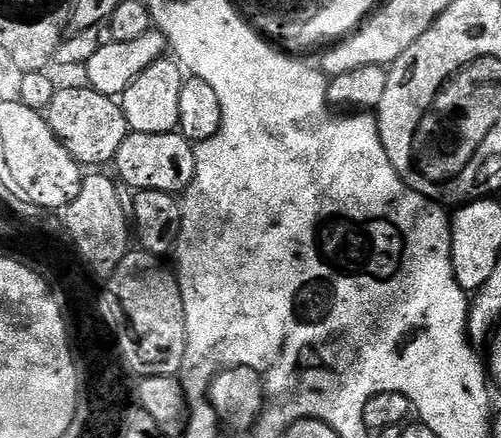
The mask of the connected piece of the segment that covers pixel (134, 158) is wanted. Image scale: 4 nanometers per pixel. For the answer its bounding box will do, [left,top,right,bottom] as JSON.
[114,131,195,196]

